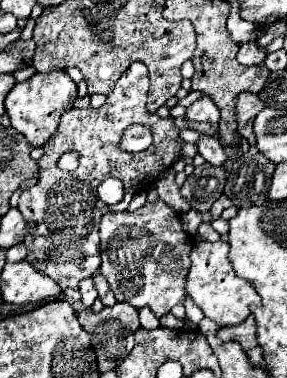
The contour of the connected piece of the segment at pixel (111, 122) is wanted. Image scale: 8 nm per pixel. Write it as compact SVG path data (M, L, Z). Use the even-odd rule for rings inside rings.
M136 62L120 76L114 90L106 96L104 106L96 110L68 110L62 116L58 134L44 146L44 156L38 160L40 178L36 186L20 194L18 210L28 222L28 234L24 240L28 248L26 262L30 262L38 272L50 276L60 290L76 290L80 280L90 278L100 268L100 218L110 210L126 210L134 194L148 190L160 174L182 158L184 142L180 140L180 130L174 126L174 118L160 118L146 110L148 86L148 68ZM130 124L148 124L152 128L154 142L148 150L136 154L120 150L118 142ZM68 150L74 150L80 156L80 166L74 172L58 168L58 158ZM110 176L122 180L126 190L124 200L114 206L104 204L96 194L98 184Z

